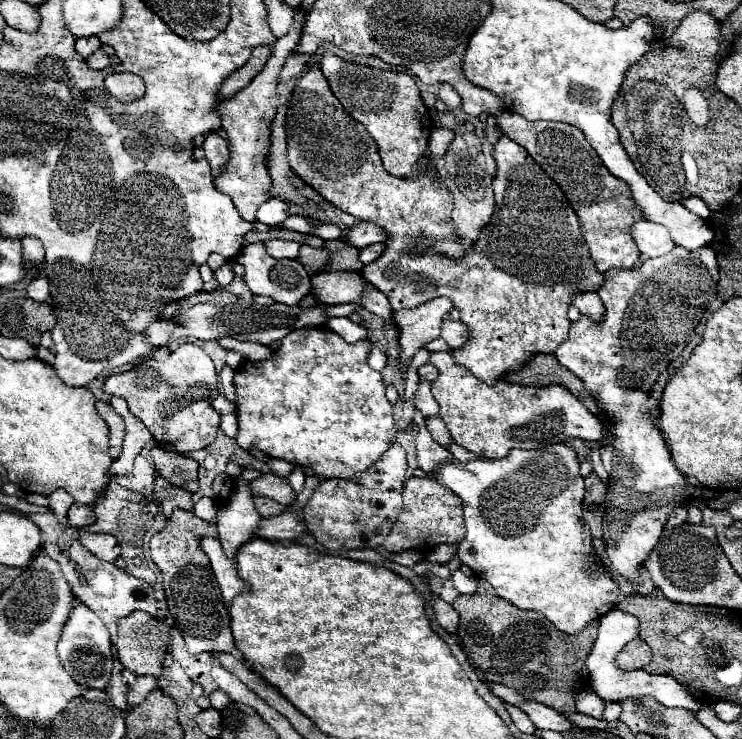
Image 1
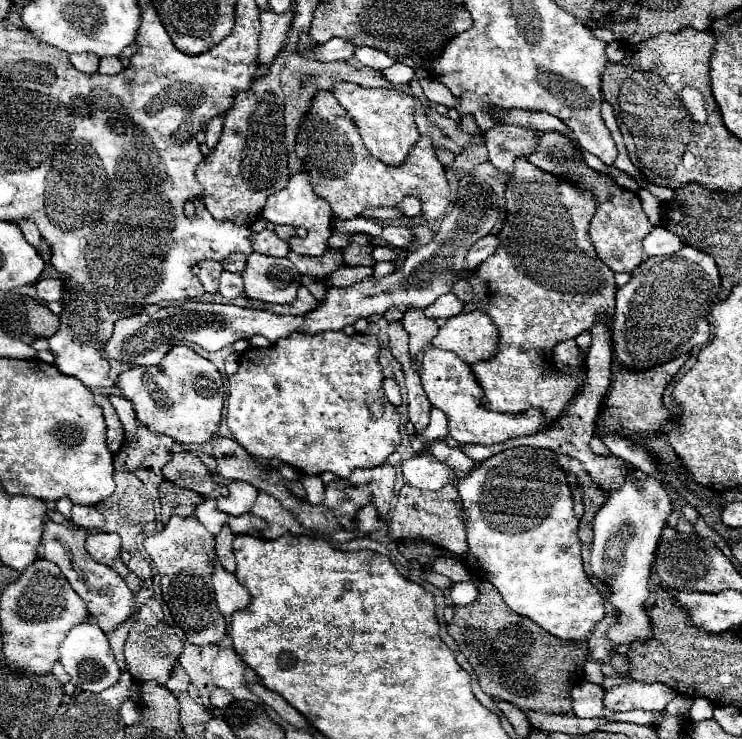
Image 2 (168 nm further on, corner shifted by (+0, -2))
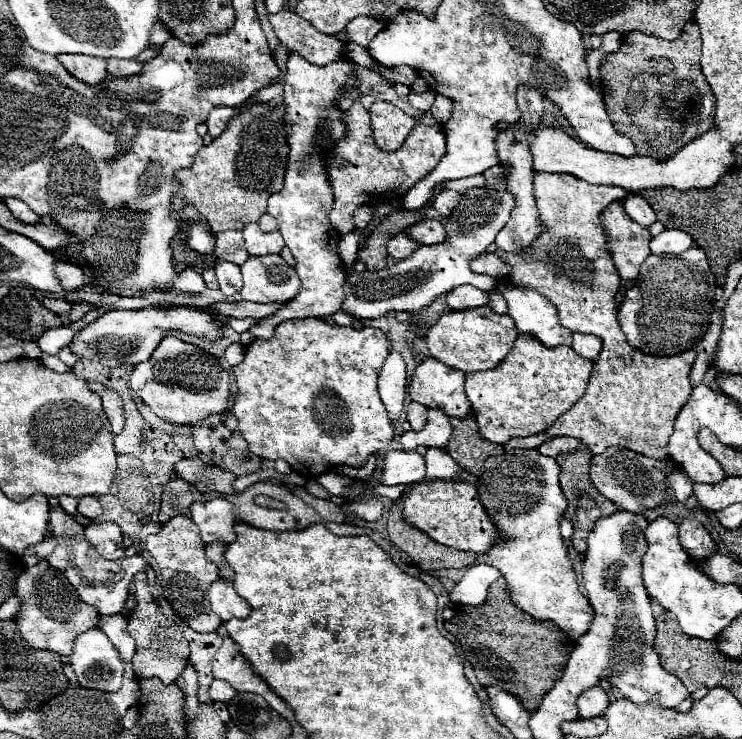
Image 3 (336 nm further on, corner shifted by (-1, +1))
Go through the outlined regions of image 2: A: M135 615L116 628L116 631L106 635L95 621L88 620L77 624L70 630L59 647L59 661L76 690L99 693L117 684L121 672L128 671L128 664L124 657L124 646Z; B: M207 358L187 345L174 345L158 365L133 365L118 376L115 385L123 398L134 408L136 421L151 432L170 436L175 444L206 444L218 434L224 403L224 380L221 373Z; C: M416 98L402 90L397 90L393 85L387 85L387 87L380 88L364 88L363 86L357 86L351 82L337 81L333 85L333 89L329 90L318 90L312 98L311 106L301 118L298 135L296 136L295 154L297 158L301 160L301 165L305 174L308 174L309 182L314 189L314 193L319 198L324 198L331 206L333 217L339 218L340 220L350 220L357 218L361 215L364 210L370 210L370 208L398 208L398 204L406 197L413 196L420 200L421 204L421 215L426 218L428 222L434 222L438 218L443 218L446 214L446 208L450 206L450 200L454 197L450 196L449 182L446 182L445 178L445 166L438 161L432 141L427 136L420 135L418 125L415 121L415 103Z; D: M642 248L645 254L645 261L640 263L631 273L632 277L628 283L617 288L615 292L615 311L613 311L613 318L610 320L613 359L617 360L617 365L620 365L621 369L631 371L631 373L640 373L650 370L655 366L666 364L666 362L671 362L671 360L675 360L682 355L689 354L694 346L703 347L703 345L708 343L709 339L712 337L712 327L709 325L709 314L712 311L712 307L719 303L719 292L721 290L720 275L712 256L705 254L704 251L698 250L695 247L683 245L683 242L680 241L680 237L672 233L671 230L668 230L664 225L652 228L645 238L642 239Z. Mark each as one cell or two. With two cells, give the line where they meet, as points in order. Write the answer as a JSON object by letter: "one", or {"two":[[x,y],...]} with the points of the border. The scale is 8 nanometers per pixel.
{"A":{"two":[[107,635],[109,648],[115,663],[121,671]]},"B":"one","C":{"two":[[331,91],[359,131],[363,145],[388,165],[400,165],[421,135]]},"D":{"two":[[683,245],[674,253],[648,256],[645,259]]}}

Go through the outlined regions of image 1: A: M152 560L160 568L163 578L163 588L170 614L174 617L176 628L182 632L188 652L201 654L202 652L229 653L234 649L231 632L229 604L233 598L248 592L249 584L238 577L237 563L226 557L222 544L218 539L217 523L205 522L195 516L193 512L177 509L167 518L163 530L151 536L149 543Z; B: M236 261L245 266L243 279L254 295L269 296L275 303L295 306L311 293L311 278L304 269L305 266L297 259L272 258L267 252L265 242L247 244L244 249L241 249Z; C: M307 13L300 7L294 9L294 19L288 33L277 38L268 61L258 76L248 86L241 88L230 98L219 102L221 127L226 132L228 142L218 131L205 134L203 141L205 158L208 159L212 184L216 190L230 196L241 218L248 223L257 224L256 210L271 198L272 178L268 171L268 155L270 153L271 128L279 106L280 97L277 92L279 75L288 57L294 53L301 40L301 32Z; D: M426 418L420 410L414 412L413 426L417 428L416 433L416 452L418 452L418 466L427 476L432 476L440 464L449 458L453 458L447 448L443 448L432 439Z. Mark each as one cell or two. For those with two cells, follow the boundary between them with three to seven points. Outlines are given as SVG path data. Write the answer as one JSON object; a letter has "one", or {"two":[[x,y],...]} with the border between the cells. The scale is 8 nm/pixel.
{"A":{"two":[[217,537],[204,536],[199,545],[207,555],[221,598],[227,606]]},"B":"one","C":{"two":[[228,142],[229,157],[227,162],[221,168],[219,174],[213,177]]},"D":"one"}

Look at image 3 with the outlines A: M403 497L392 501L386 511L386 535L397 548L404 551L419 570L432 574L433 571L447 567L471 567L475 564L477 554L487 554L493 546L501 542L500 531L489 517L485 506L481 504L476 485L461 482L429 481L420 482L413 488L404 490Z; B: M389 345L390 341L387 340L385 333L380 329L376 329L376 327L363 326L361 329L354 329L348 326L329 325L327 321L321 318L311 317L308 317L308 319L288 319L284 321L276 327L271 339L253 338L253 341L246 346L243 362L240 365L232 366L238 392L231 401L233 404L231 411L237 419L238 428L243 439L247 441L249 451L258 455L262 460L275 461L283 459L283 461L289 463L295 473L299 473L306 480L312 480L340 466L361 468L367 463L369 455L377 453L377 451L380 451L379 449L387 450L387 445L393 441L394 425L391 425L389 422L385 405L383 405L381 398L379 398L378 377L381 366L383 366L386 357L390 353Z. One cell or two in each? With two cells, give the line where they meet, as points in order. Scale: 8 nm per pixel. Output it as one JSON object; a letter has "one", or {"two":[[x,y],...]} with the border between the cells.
{"A":{"two":[[403,497],[402,517],[407,522],[423,530],[434,540],[446,546],[477,553]]},"B":"one"}

